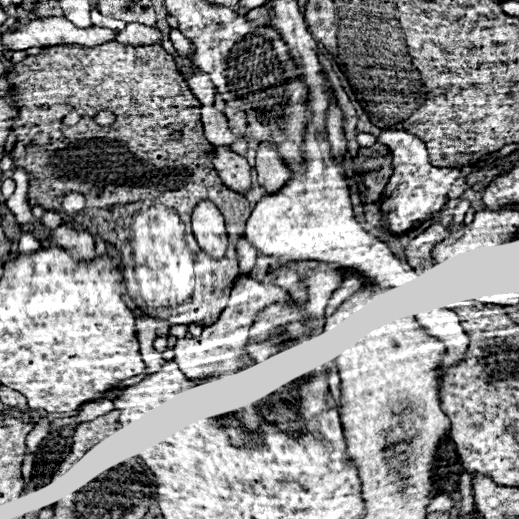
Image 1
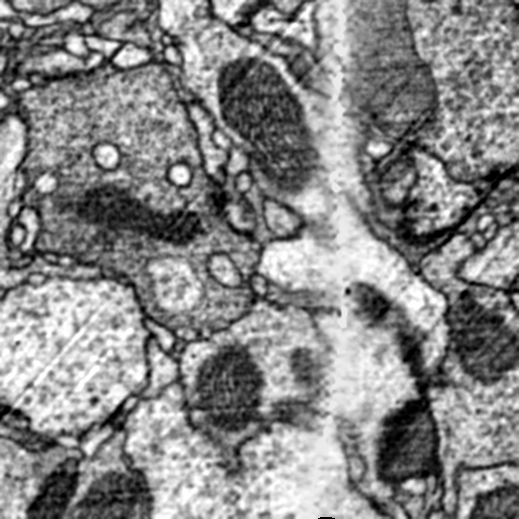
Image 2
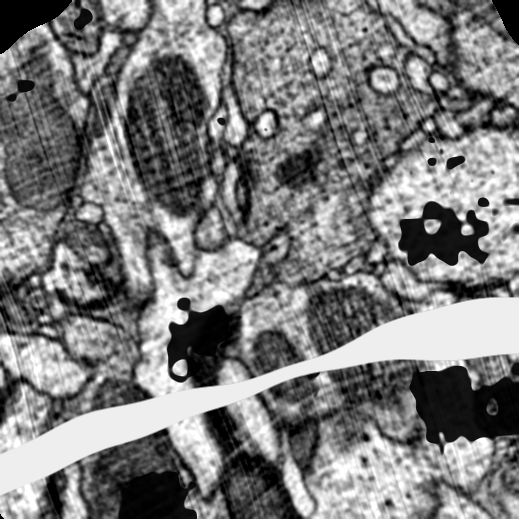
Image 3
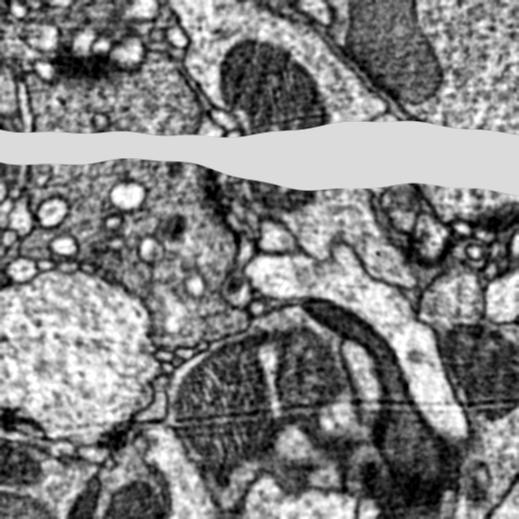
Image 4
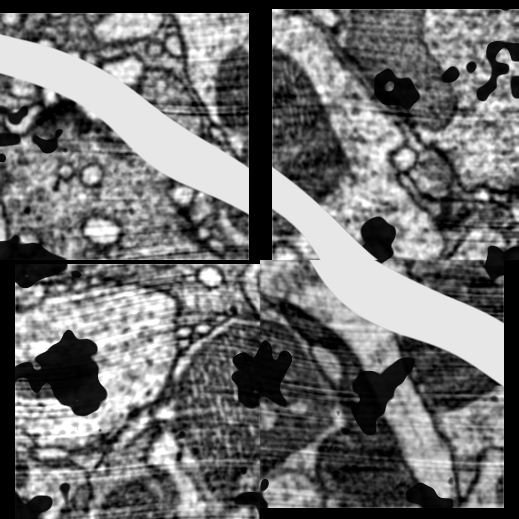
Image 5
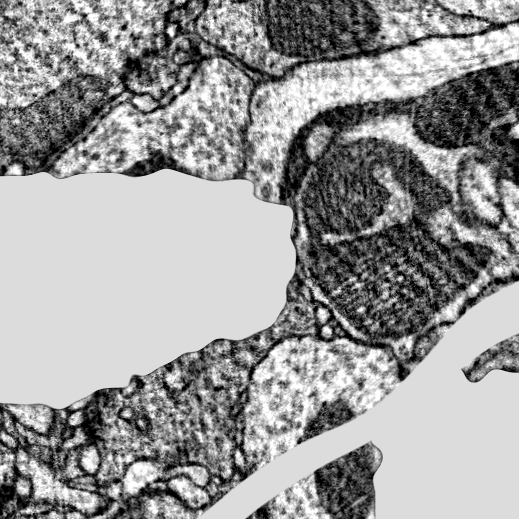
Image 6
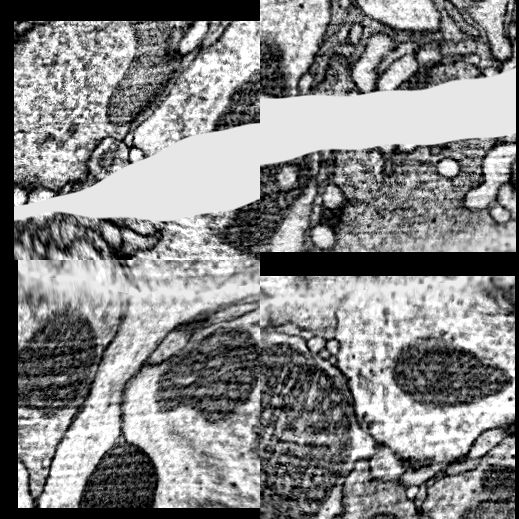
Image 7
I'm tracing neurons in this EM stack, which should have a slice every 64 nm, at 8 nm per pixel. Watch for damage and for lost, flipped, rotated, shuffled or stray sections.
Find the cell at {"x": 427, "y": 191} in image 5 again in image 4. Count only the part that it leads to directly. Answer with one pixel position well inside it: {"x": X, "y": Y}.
{"x": 401, "y": 203}

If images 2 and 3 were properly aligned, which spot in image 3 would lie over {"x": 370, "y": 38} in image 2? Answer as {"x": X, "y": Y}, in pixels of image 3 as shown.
{"x": 38, "y": 125}

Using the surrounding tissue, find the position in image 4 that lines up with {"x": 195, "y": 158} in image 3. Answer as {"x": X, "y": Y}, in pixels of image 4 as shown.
{"x": 259, "y": 125}

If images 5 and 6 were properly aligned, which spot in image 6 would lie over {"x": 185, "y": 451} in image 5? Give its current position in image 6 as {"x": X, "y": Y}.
{"x": 437, "y": 314}

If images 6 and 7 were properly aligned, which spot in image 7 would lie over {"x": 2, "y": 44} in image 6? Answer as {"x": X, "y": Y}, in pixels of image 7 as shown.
{"x": 66, "y": 42}

